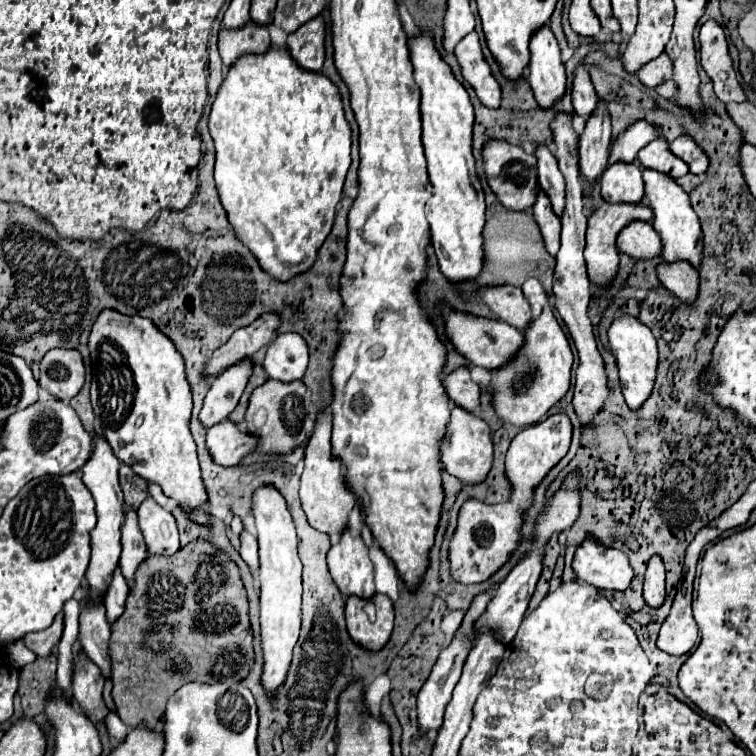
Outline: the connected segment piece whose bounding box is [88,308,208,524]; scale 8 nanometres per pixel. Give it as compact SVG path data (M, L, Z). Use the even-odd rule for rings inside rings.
M104 308L88 336L88 350L92 358L92 406L94 414L102 418L102 432L110 442L114 454L128 464L140 478L158 482L166 496L182 504L194 522L208 524L208 514L202 504L206 502L206 490L200 478L196 444L190 432L192 416L192 390L186 380L186 368L182 354L174 348L172 340L160 332L160 328L142 316L122 316L120 312Z

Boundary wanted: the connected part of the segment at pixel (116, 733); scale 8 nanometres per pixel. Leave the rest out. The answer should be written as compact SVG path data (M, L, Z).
M108 710L104 722L106 722L106 728L108 728L108 732L110 732L112 738L122 740L122 738L128 734L128 726L120 720L120 716L118 716L114 710Z

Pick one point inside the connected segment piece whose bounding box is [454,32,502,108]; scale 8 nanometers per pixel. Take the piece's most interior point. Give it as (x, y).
(475, 69)

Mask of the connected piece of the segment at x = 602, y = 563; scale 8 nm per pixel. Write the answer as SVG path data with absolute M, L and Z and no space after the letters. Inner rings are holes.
M588 536L578 546L572 568L578 580L584 580L596 588L626 590L632 580L628 558L614 548L602 548L602 544L594 540L594 536Z

